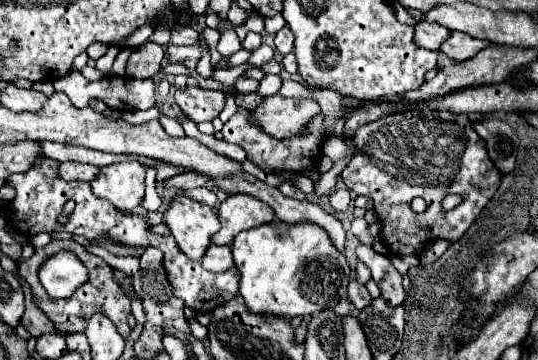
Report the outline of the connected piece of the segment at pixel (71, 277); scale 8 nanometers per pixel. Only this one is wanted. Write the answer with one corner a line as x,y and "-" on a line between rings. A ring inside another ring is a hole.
58,252
46,260
38,276
52,298
70,298
76,288
86,284
88,268
72,252

